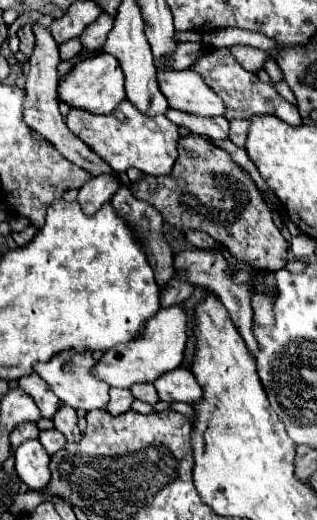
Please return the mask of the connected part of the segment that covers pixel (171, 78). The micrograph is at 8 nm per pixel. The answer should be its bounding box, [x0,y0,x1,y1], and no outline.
[156,69,224,117]

